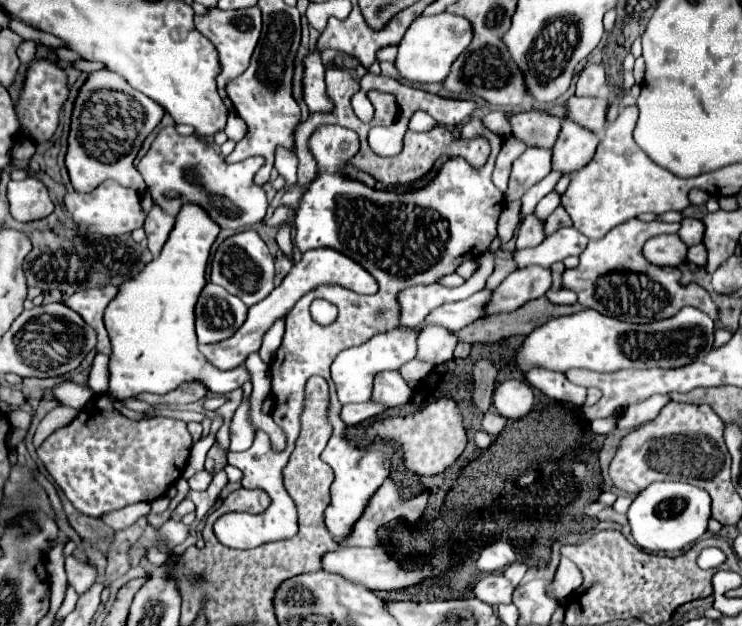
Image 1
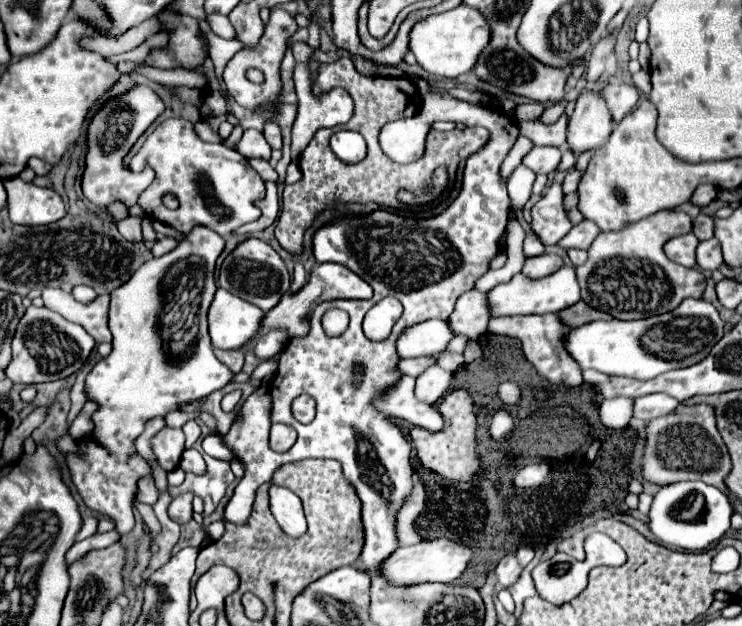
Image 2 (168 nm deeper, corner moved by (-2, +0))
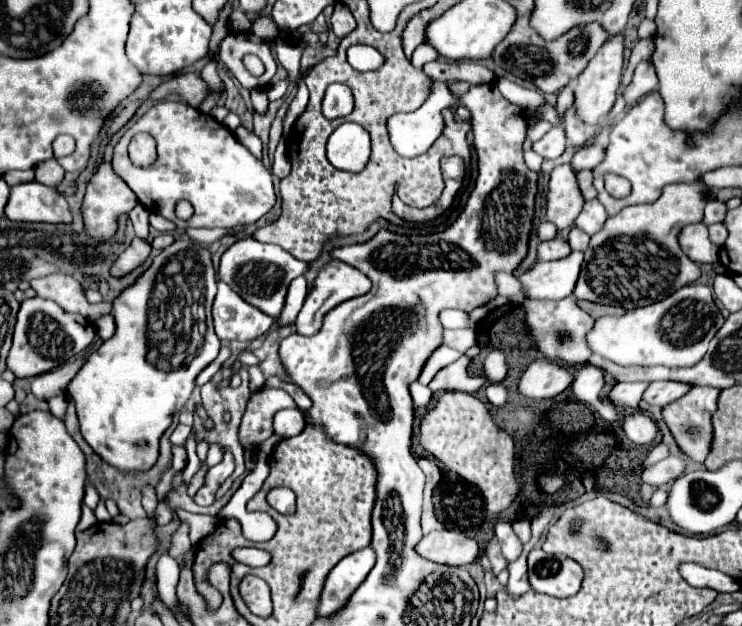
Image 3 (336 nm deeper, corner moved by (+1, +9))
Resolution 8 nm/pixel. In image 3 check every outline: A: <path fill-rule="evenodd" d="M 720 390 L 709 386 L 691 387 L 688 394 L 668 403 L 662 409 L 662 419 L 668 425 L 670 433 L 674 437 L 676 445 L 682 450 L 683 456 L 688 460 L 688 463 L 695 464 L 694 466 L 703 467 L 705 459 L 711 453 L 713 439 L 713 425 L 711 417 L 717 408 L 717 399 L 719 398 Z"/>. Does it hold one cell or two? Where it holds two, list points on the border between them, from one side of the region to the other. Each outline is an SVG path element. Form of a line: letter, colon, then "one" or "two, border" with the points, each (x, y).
A: one

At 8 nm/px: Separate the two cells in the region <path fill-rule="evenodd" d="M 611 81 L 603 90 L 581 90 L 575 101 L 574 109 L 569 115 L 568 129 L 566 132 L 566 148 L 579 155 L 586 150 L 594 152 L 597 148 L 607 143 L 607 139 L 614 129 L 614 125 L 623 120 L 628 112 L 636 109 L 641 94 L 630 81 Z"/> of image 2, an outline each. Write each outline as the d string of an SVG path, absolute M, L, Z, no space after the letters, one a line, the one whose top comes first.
M611 81L602 90L605 103L613 117L614 125L623 120L628 112L636 109L638 101L641 99L641 94L635 86L631 86L630 81Z
M583 89L580 93L569 115L566 132L566 148L576 155L603 146L614 129L602 90Z

